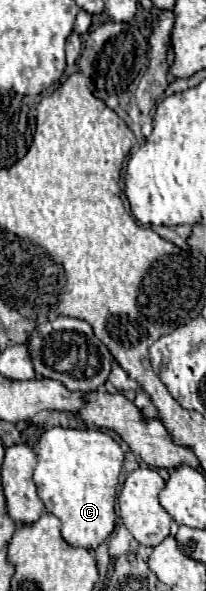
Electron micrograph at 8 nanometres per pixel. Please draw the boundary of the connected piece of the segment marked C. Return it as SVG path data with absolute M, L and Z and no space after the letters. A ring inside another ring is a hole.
M57 425L39 437L35 451L39 459L33 475L35 485L45 509L61 519L63 539L75 547L97 549L115 527L115 495L125 461L123 449L103 431Z

